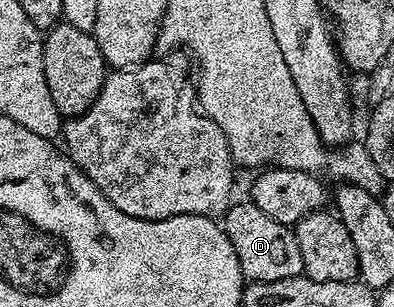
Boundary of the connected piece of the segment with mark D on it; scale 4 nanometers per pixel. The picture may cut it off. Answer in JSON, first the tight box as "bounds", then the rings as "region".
{"bounds":[220,200,304,282],"region":[[[249,200],[235,201],[221,219],[220,225],[226,231],[232,248],[236,248],[236,260],[240,260],[243,279],[250,282],[271,282],[296,278],[302,274],[304,256],[300,256],[300,244],[291,227],[264,216]]]}

